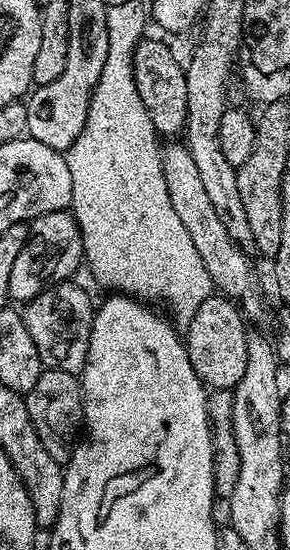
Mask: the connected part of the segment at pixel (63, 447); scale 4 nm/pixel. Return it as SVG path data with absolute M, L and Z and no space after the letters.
M42 370L39 381L35 381L35 385L31 385L31 389L24 392L23 398L27 405L27 417L31 425L35 425L35 433L39 433L43 449L47 449L47 453L51 453L57 463L68 463L82 434L85 417L80 378L62 371Z

